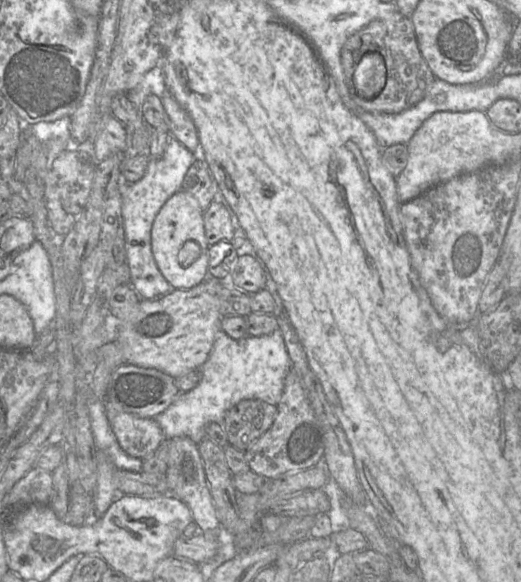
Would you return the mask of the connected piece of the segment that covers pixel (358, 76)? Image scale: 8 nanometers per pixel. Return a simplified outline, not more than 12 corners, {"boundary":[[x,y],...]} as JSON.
{"boundary":[[366,52],[353,73],[357,96],[377,97],[386,83],[381,54]]}

